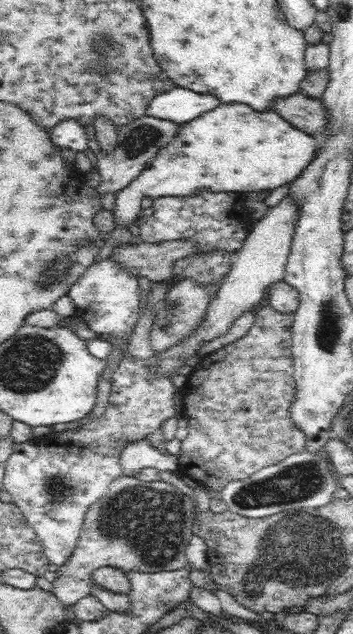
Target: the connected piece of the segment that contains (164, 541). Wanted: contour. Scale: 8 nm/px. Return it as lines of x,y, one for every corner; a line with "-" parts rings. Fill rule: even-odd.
118,477
96,503
93,503
85,513
79,539
70,559
60,565
53,581
53,594
66,606
74,605
79,599
86,597
93,588
92,574
102,566
122,568
144,573
160,573
161,571
176,571
188,564
186,547
195,530
195,517
198,508
194,496
183,486
173,481
140,481
135,477

